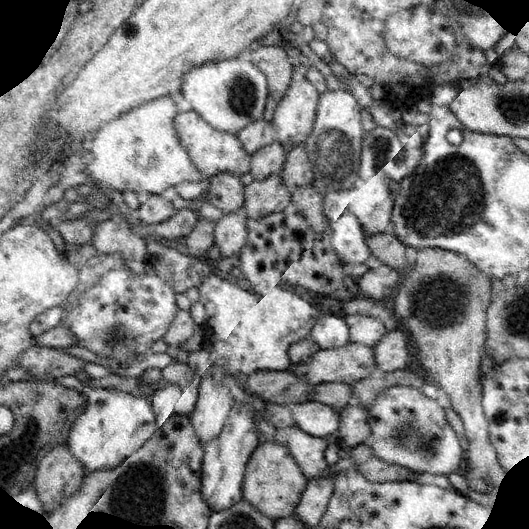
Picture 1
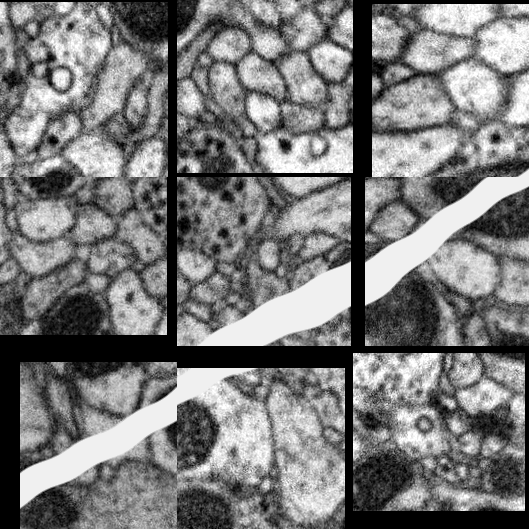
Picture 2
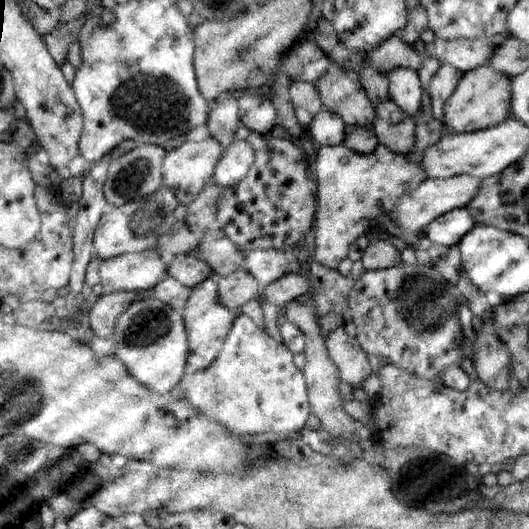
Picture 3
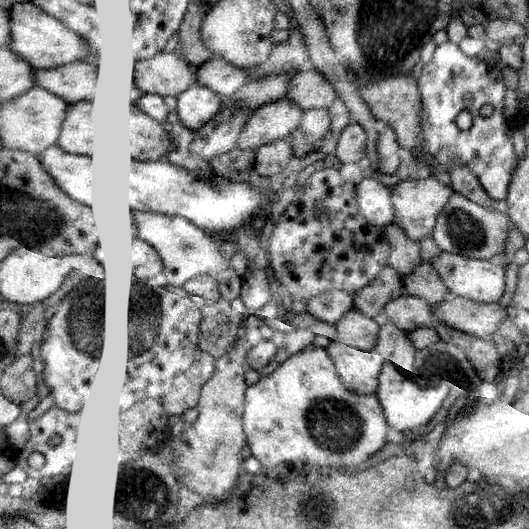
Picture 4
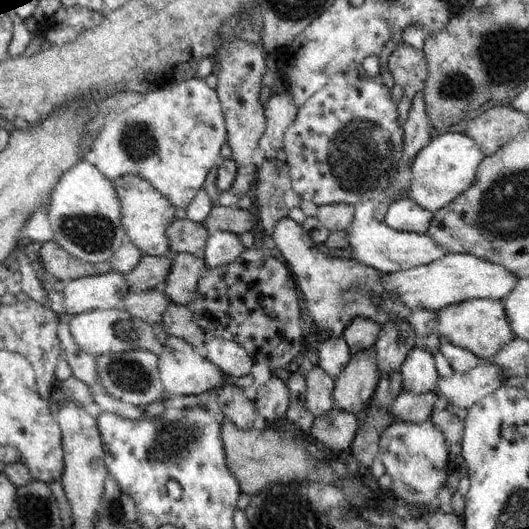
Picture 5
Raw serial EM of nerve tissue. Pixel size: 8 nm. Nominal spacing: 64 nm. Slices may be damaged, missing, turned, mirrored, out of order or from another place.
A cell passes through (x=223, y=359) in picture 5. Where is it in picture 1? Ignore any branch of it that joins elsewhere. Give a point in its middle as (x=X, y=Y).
(x=347, y=240)

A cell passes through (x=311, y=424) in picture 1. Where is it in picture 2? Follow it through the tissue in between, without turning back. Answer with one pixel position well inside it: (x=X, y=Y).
(x=333, y=62)

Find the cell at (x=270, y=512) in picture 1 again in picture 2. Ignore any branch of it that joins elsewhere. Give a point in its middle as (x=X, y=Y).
(x=422, y=102)

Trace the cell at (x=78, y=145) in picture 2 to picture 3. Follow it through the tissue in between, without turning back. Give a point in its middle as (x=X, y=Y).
(x=187, y=170)

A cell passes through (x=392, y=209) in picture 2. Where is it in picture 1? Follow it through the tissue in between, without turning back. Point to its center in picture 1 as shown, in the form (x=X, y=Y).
(x=165, y=403)

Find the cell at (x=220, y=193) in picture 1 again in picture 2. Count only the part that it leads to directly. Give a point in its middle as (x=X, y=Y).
(x=162, y=278)

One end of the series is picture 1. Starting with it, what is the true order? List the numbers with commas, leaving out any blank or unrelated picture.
1, 3, 5, 4, 2

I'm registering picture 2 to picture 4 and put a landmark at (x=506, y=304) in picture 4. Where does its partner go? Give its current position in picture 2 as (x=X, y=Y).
(x=17, y=241)

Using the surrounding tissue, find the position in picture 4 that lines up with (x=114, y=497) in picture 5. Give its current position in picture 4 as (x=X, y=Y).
(x=524, y=120)

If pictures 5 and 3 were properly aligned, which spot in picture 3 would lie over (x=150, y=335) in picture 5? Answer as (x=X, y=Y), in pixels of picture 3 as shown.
(x=162, y=212)

